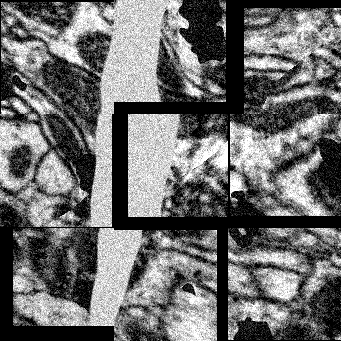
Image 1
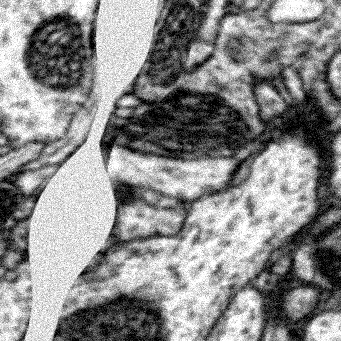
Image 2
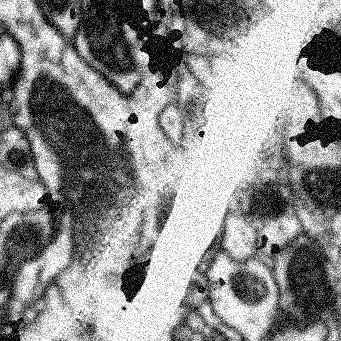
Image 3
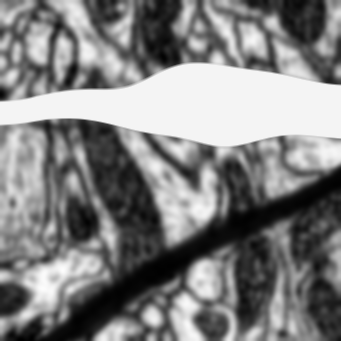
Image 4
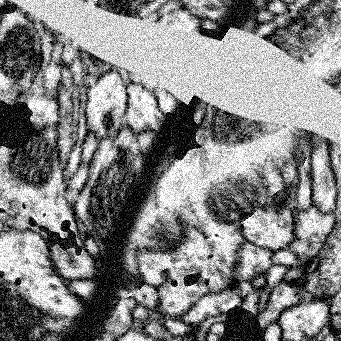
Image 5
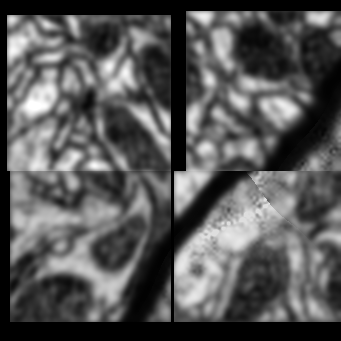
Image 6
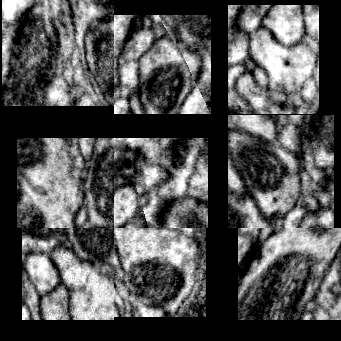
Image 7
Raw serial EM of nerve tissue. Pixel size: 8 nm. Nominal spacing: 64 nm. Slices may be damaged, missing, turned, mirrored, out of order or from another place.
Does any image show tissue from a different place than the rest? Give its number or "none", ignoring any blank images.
2

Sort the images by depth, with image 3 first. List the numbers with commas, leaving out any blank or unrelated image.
3, 4, 1, 6, 7, 5

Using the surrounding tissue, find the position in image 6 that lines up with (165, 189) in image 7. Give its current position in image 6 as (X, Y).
(107, 100)

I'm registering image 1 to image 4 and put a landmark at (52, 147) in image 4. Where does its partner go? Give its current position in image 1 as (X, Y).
(332, 62)

